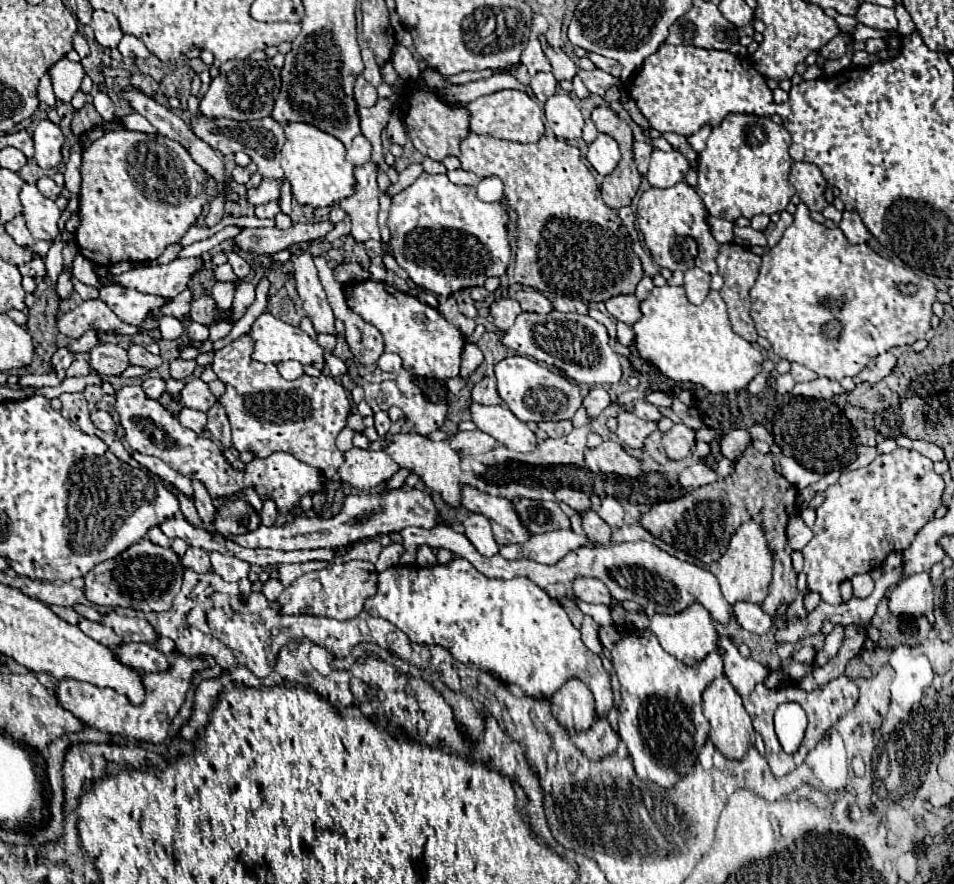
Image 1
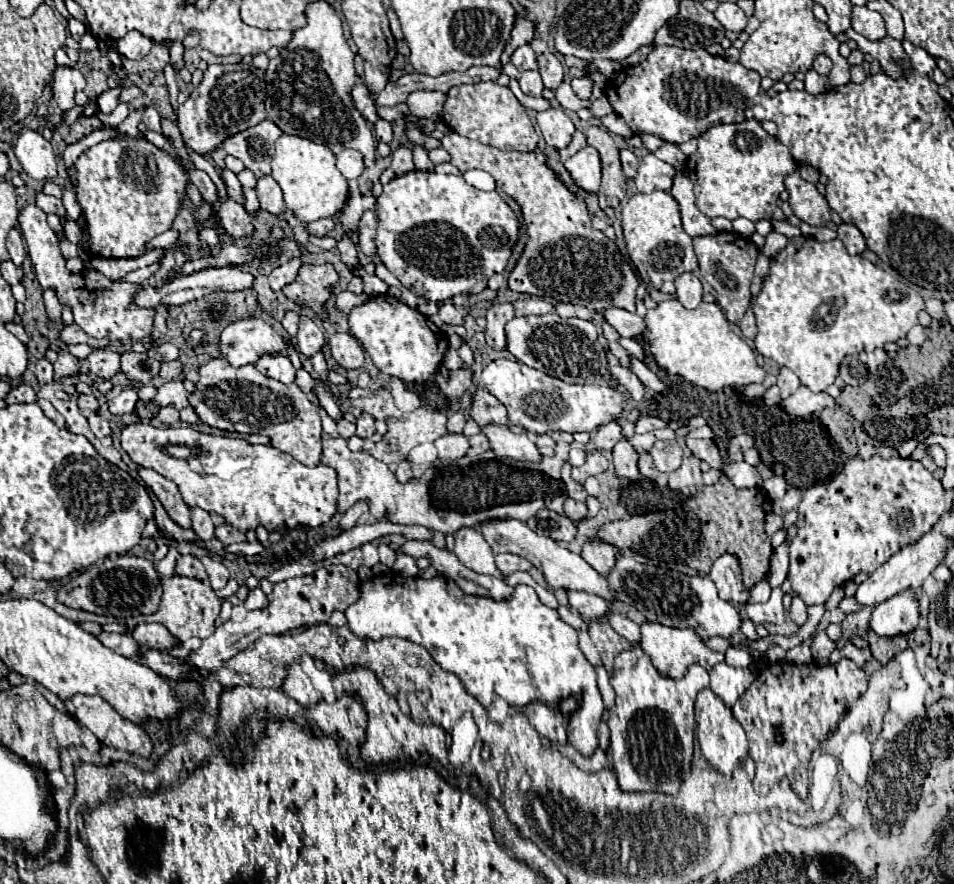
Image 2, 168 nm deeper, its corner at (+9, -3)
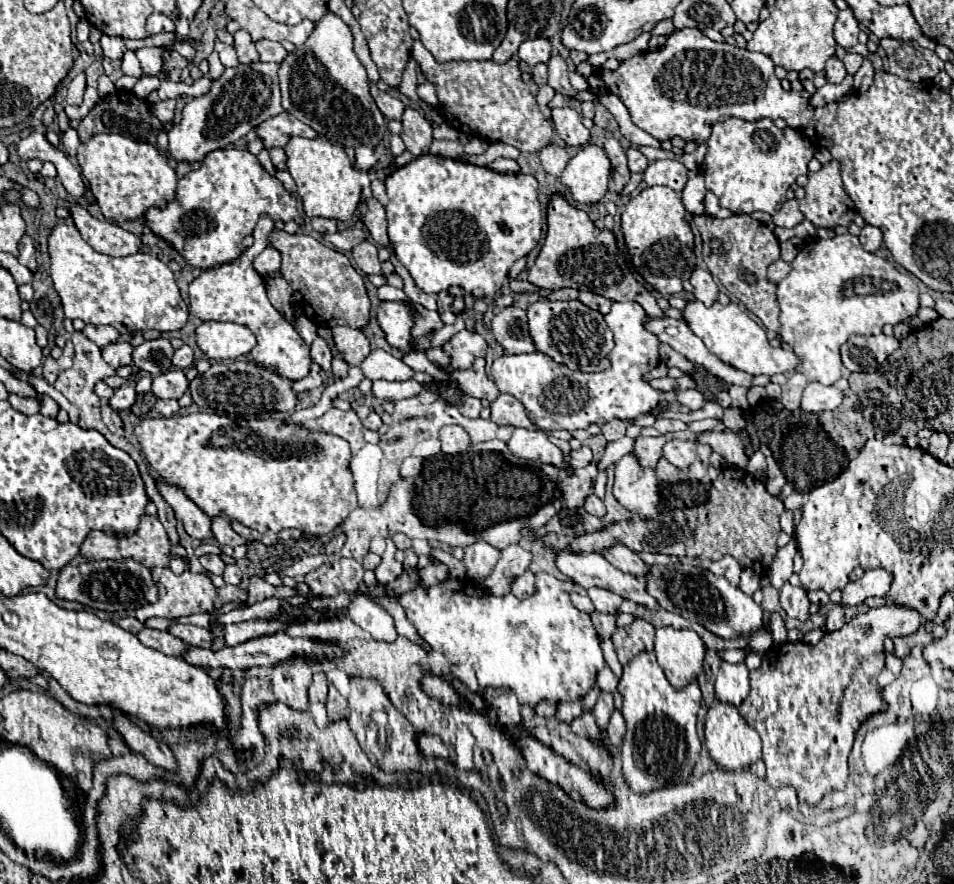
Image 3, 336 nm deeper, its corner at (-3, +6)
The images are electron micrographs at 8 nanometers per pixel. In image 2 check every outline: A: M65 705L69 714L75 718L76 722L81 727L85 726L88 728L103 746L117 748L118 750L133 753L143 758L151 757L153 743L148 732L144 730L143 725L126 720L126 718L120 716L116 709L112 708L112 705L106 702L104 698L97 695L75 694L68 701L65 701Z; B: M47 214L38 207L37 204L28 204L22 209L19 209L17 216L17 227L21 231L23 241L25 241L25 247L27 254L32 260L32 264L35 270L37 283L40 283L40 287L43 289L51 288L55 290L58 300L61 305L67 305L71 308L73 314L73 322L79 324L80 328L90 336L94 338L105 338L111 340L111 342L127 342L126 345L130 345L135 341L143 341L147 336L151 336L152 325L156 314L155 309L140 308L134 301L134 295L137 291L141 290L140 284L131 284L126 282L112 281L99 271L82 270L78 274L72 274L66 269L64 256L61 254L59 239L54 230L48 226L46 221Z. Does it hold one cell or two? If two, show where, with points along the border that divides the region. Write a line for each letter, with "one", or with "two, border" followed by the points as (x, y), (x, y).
A: one
B: one

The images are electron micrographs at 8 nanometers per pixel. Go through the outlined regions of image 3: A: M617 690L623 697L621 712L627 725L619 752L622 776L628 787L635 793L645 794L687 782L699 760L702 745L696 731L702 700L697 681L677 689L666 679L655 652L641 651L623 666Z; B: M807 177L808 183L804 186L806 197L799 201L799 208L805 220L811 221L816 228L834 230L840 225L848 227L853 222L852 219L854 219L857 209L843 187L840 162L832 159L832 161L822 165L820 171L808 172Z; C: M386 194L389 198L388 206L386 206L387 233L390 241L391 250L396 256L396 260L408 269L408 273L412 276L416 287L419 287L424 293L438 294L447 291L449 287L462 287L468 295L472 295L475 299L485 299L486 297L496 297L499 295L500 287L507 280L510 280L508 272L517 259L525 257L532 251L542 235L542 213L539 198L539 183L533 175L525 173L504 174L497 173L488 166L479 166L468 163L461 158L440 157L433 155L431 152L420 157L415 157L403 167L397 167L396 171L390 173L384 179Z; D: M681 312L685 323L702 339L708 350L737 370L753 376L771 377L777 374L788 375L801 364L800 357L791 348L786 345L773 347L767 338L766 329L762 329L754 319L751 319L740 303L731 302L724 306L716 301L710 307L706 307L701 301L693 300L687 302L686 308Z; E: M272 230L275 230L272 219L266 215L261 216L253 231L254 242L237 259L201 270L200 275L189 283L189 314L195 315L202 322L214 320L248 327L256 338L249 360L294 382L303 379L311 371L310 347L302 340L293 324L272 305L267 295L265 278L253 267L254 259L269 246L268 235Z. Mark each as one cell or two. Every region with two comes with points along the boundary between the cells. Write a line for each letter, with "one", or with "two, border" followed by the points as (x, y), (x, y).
A: one
B: one
C: one
D: one
E: one

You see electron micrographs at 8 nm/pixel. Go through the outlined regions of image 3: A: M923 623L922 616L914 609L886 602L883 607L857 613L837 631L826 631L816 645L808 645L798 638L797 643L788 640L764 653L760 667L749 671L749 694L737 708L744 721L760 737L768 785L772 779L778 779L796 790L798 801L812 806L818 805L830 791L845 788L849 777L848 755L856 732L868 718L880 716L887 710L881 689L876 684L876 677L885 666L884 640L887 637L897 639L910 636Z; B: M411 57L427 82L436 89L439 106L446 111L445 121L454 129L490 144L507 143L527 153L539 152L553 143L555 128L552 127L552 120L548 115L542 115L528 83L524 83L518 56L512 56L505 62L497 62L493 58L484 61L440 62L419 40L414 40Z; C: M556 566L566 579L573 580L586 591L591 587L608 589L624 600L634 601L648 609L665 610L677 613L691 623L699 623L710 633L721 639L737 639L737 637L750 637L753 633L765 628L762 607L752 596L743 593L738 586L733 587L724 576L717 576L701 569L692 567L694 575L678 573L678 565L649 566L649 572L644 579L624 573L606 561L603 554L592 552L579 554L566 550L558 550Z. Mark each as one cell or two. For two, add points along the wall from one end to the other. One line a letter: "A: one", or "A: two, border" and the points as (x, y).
A: one
B: one
C: two, border (644, 579), (645, 589), (663, 609)

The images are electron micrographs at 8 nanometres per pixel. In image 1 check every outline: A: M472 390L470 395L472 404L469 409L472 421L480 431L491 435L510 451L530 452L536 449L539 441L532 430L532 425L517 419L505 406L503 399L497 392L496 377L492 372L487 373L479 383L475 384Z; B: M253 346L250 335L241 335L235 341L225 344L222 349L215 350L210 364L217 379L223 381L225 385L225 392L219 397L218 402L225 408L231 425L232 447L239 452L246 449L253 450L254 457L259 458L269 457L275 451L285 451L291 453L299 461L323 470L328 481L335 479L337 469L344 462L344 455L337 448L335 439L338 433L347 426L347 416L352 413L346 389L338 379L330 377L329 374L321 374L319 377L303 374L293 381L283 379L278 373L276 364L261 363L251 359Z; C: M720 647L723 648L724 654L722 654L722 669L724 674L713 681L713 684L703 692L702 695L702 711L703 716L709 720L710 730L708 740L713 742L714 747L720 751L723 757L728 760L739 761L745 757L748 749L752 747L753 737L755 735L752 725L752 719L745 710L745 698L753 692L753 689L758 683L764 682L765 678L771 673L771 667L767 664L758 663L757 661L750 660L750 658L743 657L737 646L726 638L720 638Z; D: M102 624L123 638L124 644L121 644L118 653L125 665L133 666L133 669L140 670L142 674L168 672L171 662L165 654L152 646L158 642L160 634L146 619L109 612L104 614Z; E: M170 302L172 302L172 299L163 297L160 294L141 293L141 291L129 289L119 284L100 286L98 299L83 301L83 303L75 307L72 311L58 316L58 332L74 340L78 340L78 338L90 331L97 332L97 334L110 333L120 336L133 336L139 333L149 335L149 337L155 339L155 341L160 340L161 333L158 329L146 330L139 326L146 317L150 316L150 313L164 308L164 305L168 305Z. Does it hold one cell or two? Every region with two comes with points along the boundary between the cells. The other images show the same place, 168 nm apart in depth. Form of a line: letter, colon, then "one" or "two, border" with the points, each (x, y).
A: two, border (472, 402), (486, 405), (503, 404)
B: one
C: two, border (724, 673), (731, 686), (744, 699)
D: two, border (124, 642), (141, 641), (151, 645)
E: two, border (98, 298), (123, 321), (138, 327)

